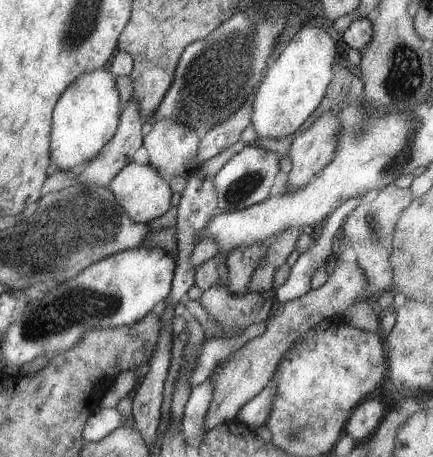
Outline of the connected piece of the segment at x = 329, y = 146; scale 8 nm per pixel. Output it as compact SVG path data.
M325 112L321 116L315 117L315 122L309 122L303 130L301 130L293 139L288 141L287 155L291 159L291 172L289 172L289 178L287 178L286 188L293 192L297 191L309 183L323 168L326 168L335 155L338 146L338 131L340 128L340 121L333 116L331 112Z

